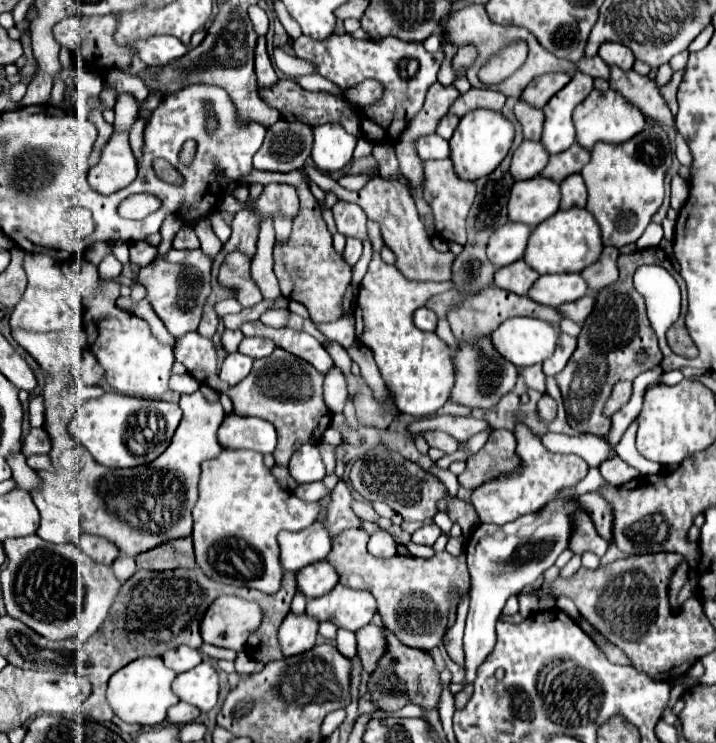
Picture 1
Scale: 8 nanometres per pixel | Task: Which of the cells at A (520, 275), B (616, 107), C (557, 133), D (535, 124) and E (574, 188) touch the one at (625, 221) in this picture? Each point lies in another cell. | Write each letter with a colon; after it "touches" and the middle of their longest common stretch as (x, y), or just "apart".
A: apart
B: touches (618, 143)
C: apart
D: apart
E: touches (586, 189)

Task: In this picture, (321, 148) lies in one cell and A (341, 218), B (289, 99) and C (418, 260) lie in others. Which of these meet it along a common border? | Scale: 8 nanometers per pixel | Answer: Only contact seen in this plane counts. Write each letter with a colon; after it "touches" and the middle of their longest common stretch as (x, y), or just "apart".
A: apart
B: touches (347, 131)
C: touches (318, 168)

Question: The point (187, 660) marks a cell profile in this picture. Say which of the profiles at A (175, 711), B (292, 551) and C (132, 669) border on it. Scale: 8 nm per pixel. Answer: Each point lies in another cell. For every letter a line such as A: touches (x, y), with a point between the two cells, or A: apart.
A: apart
B: apart
C: touches (168, 667)

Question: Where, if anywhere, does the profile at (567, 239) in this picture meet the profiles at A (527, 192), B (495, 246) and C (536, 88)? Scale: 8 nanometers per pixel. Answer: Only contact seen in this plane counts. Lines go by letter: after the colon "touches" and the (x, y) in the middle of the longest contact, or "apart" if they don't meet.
A: touches (546, 219)
B: touches (527, 243)
C: apart

